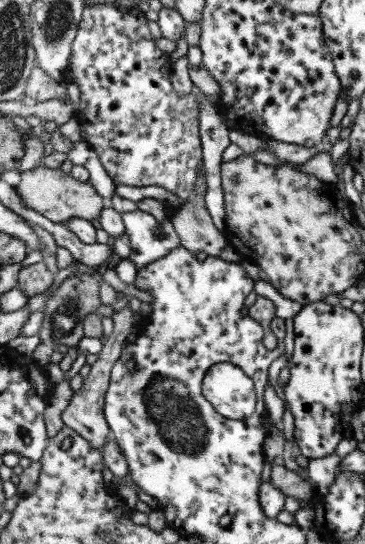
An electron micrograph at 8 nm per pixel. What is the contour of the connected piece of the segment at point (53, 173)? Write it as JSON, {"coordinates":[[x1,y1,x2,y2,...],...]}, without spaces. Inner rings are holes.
{"coordinates":[[45,165,34,171,21,173,21,177,22,181,17,187,27,204,55,222,69,222,79,217,95,221,104,215,104,209,108,205,108,200,104,199,91,181,80,181,61,168,49,168]]}

